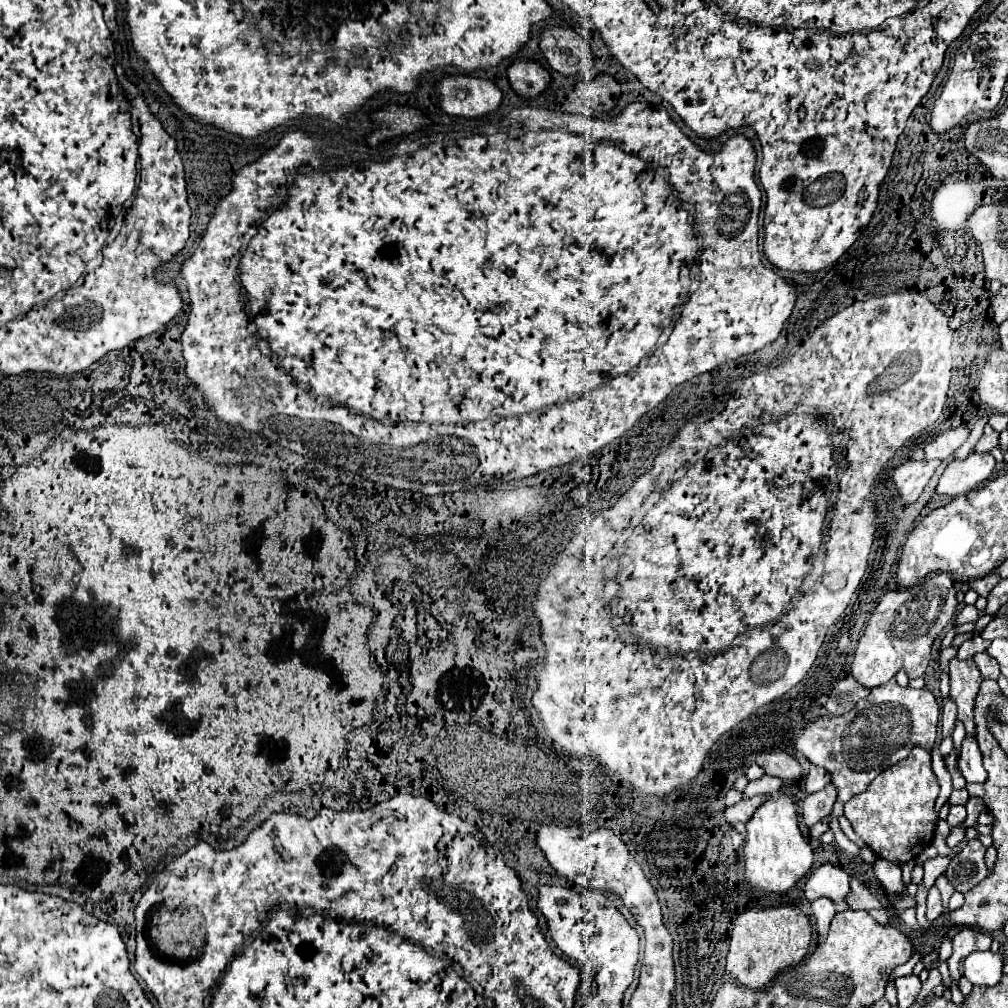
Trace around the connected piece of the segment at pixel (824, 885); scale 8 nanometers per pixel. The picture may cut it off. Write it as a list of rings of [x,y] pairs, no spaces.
[[[824,863],[808,875],[804,895],[808,901],[826,897],[836,905],[844,905],[850,895],[850,875],[832,863]]]

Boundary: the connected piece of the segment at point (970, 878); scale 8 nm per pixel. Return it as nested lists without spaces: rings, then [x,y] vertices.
[[[970,839],[968,845],[952,857],[946,869],[946,877],[956,891],[968,893],[972,887],[988,877],[990,871],[984,861],[984,851],[986,847],[978,839]]]

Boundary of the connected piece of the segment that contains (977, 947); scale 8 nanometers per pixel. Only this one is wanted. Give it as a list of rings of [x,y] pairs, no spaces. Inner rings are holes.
[[[960,929],[956,935],[954,935],[954,953],[952,957],[948,959],[948,967],[950,967],[950,975],[952,979],[960,979],[960,961],[972,953],[972,951],[986,951],[990,949],[990,943],[992,943],[992,937],[988,933],[980,933],[976,929]]]

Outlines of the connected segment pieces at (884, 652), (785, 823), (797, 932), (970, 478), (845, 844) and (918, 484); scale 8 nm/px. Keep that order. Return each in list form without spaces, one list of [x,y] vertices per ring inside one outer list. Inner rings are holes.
[[[930,573],[924,579],[922,589],[888,591],[882,597],[880,605],[874,609],[864,635],[858,641],[852,661],[852,677],[868,689],[890,681],[900,669],[906,669],[910,679],[922,677],[930,663],[932,643],[954,619],[956,607],[956,589],[948,573]],[[924,613],[928,615],[928,619],[924,619]]]
[[[780,795],[760,805],[756,813],[752,815],[752,819],[748,821],[746,831],[748,831],[748,837],[746,837],[746,847],[744,847],[744,863],[746,863],[744,877],[752,887],[760,891],[786,893],[802,877],[810,873],[812,849],[798,829],[796,805],[790,797]]]
[[[770,907],[770,909],[748,909],[742,913],[730,935],[730,951],[726,971],[740,985],[752,991],[766,989],[768,983],[786,967],[798,965],[808,953],[812,939],[812,927],[808,917],[792,907]]]
[[[970,453],[962,461],[952,461],[946,471],[942,473],[936,493],[948,495],[948,497],[958,497],[966,491],[976,489],[982,481],[986,481],[992,471],[994,471],[994,457],[990,453]]]
[[[828,815],[828,821],[830,821],[830,829],[834,833],[836,844],[848,855],[859,856],[859,847],[845,836],[840,828],[838,819],[832,817],[832,815]]]
[[[910,459],[894,471],[892,479],[894,479],[896,487],[900,489],[904,503],[914,503],[922,495],[924,487],[928,485],[928,481],[934,475],[938,465],[940,465],[940,461],[926,461],[926,459],[914,461],[914,459]]]

